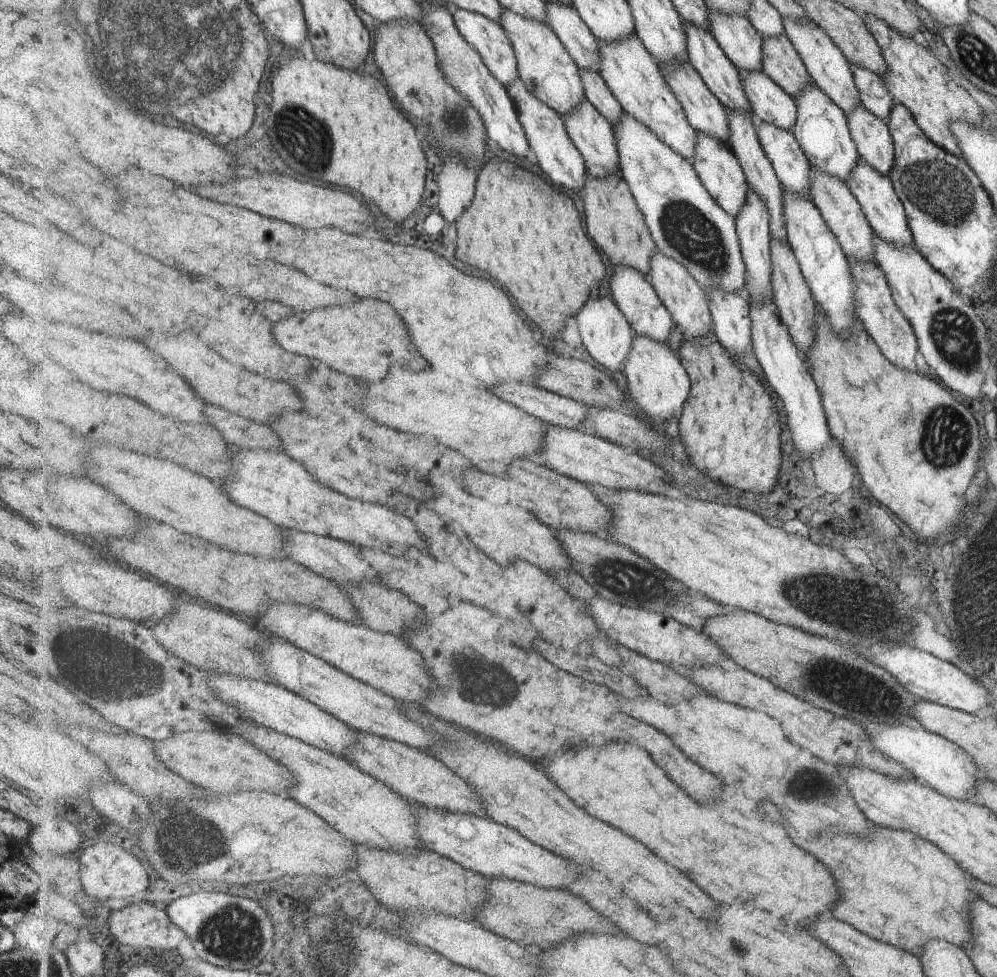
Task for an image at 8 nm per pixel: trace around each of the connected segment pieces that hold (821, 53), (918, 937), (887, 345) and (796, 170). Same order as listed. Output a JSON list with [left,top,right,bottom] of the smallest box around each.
[[784,18,862,115],[799,825,979,957],[850,259,918,371],[757,121,811,199]]

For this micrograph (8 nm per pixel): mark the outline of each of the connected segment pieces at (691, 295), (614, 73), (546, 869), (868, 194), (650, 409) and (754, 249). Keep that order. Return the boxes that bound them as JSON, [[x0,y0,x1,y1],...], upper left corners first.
[[649,249,714,339],[599,34,698,161],[417,804,573,890],[847,158,913,246],[622,333,691,425],[736,188,774,304]]

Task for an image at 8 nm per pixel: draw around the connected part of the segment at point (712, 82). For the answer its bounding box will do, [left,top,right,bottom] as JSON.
[684,22,751,112]

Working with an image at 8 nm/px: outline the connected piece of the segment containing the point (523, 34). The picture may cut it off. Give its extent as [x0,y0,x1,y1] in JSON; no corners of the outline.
[500,9,586,118]

